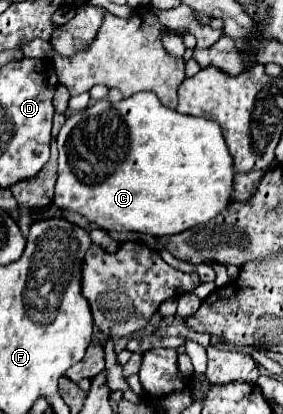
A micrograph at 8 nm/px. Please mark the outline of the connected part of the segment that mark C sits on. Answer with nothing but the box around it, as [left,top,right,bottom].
[57,91,233,237]

